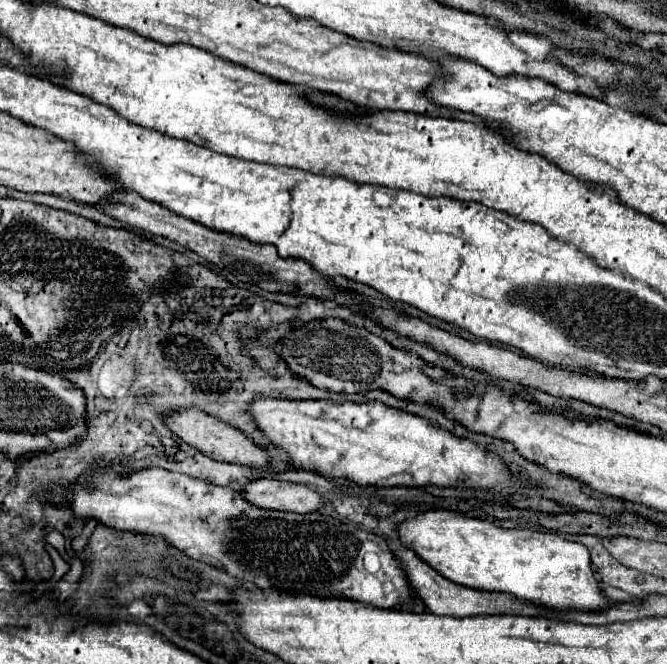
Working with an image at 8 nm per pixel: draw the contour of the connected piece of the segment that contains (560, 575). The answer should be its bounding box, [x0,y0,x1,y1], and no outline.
[398,510,610,610]

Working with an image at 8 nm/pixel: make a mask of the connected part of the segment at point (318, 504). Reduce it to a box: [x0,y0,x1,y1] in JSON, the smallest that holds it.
[242,478,324,514]

